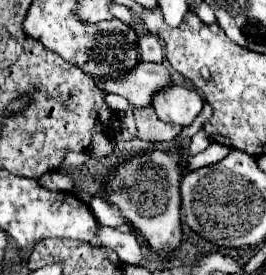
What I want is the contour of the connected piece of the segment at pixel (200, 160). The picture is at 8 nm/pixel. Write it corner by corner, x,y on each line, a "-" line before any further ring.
211,142
211,146
209,146
205,152
197,154
197,156
191,156
191,158
187,160
187,170
191,172
191,170
195,170
195,168
201,168
201,166
207,166
207,164
215,164
215,162
223,160
229,152
231,152
231,148
221,146
221,144
217,144
217,142

